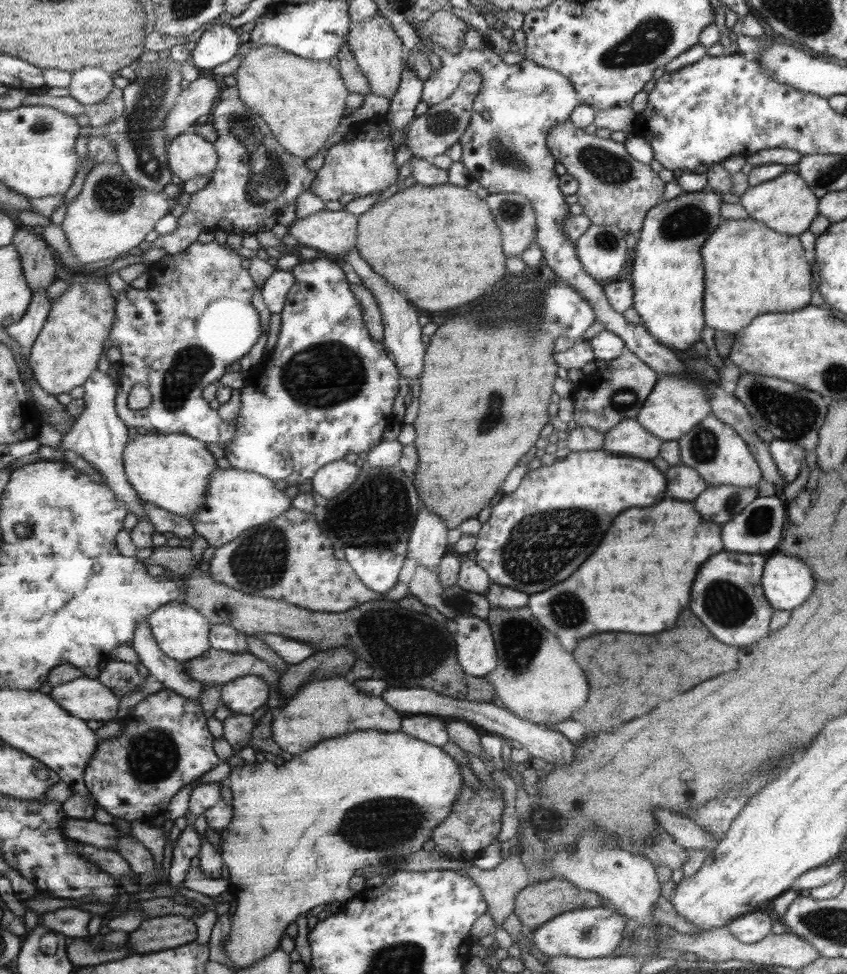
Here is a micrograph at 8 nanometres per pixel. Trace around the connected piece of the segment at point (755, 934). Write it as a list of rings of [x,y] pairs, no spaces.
[[[754,910],[752,913],[746,913],[729,922],[726,927],[736,940],[744,944],[754,944],[772,933],[772,923],[774,919],[768,914]]]

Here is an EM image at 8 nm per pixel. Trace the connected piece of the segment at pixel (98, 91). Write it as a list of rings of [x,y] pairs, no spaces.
[[[84,68],[73,72],[73,80],[67,89],[81,105],[97,104],[114,89],[112,80],[112,73],[100,68]]]

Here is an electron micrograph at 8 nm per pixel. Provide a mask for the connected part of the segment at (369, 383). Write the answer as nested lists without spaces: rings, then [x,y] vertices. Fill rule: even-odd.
[[[319,255],[315,259],[302,260],[291,272],[294,274],[295,281],[290,292],[288,292],[288,296],[286,296],[284,308],[280,312],[280,316],[282,316],[280,332],[272,352],[268,352],[268,355],[262,360],[265,364],[266,374],[258,376],[247,374],[244,387],[241,389],[242,405],[240,406],[238,417],[234,420],[237,427],[234,431],[234,440],[228,443],[228,448],[224,447],[223,450],[232,468],[261,474],[275,481],[286,480],[289,486],[294,486],[295,484],[301,485],[306,480],[310,480],[310,478],[312,479],[318,470],[331,462],[342,461],[346,454],[368,452],[383,441],[384,428],[394,422],[392,406],[394,406],[396,394],[399,393],[401,374],[398,371],[398,366],[394,363],[394,359],[386,352],[384,342],[372,339],[370,333],[366,330],[364,316],[362,316],[362,304],[356,300],[356,296],[350,290],[350,283],[346,279],[339,259]]]

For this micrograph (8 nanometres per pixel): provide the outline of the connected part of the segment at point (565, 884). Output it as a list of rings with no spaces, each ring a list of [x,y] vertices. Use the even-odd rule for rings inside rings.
[[[552,879],[546,882],[536,882],[516,894],[516,904],[513,912],[518,915],[524,927],[535,930],[557,917],[559,914],[578,909],[602,907],[602,897],[599,894],[582,890],[566,879]]]

